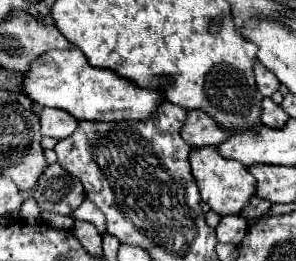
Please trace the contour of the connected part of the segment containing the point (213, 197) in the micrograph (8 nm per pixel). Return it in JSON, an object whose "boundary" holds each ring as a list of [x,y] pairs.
{"boundary":[[[193,147],[189,153],[189,163],[201,199],[219,215],[237,215],[255,193],[255,181],[245,165],[221,157],[215,147]]]}

